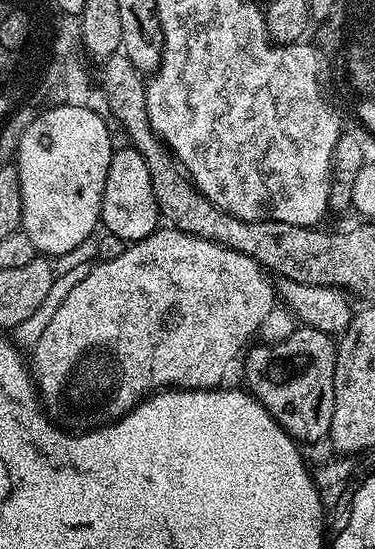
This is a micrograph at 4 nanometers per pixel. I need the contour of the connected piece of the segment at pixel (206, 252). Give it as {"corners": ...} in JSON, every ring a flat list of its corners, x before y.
{"corners":[[173,229,153,231,148,238,142,239,138,243,129,244,126,251,120,253,120,257,95,262,91,266,88,277,84,277,84,281,80,281,80,285,76,285,72,289,72,293,68,293,64,305,60,305,60,309,56,309,56,314,52,317,52,321,48,321,48,326,45,327,44,334,40,336,40,341,36,341,36,345,32,348,32,355,34,355,32,374,34,386,38,389,38,398,41,399,46,414,51,419,55,421,78,419,82,415,81,426,93,429,121,419,134,406,142,402,147,395,156,391,217,388,221,384,218,382,225,377,230,362,238,354,239,358,243,354,244,348,251,342,249,339,255,338,259,334,261,322,264,321,264,317,267,317,268,313,272,312,274,306,276,306,275,280,271,278,266,268,259,265,252,257,248,257,244,253,236,253,210,239,201,239,183,231]]}

